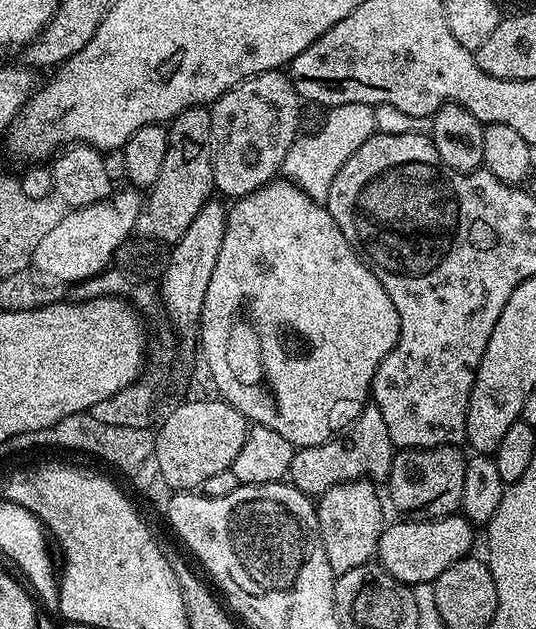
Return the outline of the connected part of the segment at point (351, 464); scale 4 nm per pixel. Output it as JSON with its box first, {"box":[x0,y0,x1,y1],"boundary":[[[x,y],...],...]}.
{"box":[288,403,394,498],"boundary":[[[374,403],[359,410],[360,418],[352,425],[348,437],[333,436],[331,441],[321,445],[311,445],[305,449],[297,448],[292,455],[288,477],[291,484],[307,493],[309,497],[319,498],[330,487],[342,485],[346,481],[359,481],[364,478],[380,483],[385,480],[392,466],[394,446],[390,431],[386,431],[386,419]]]}

